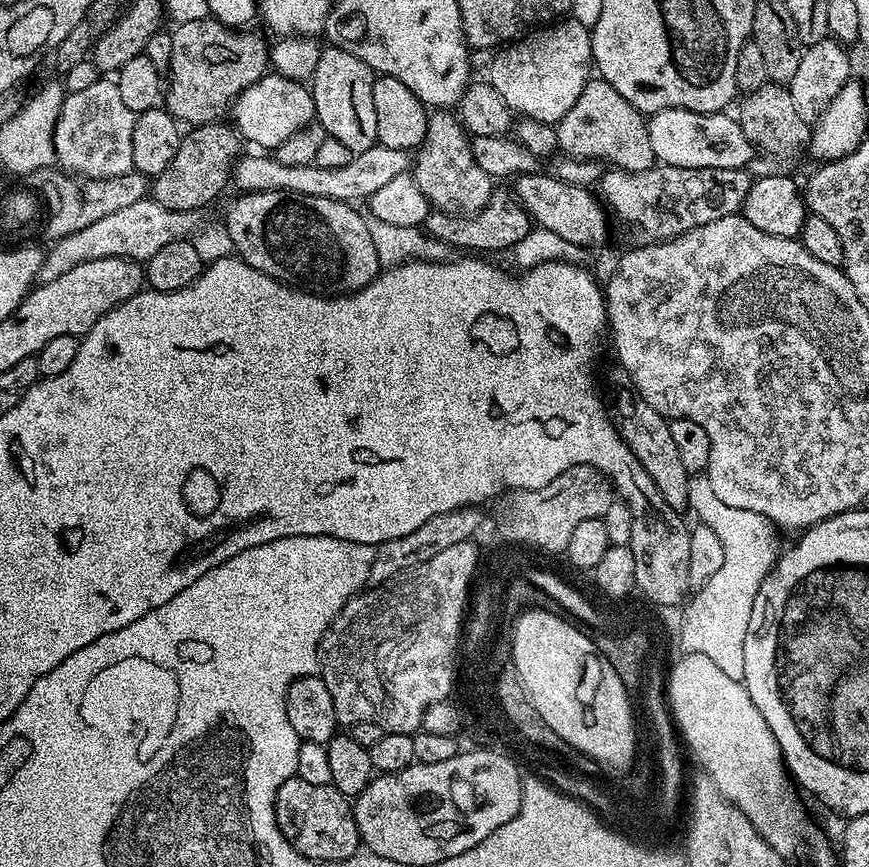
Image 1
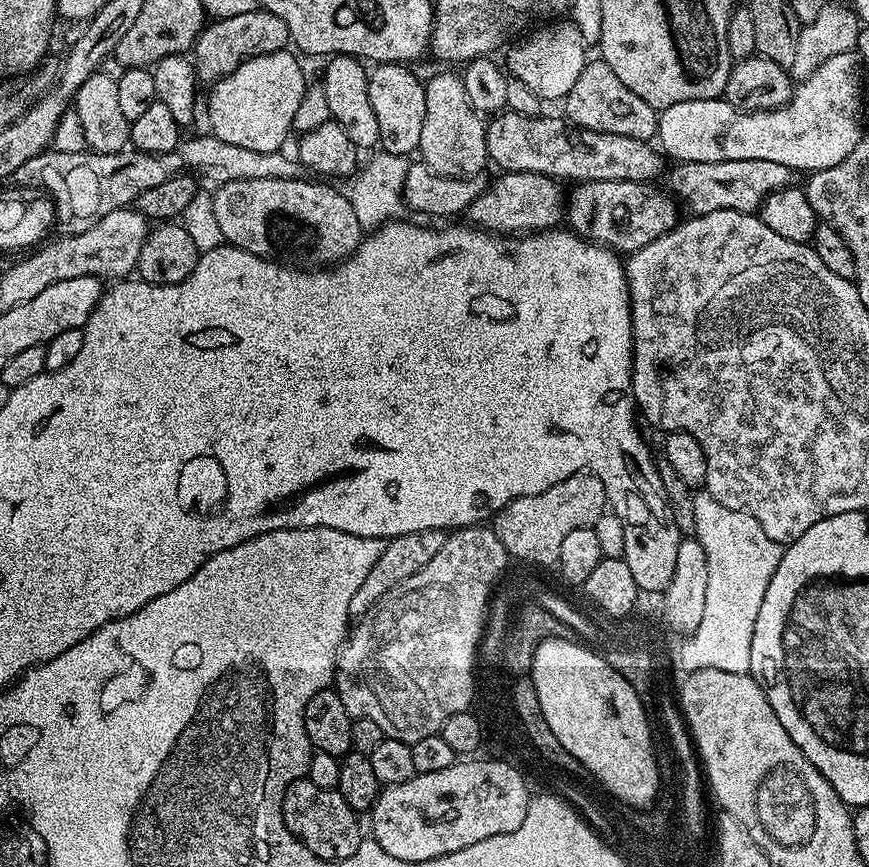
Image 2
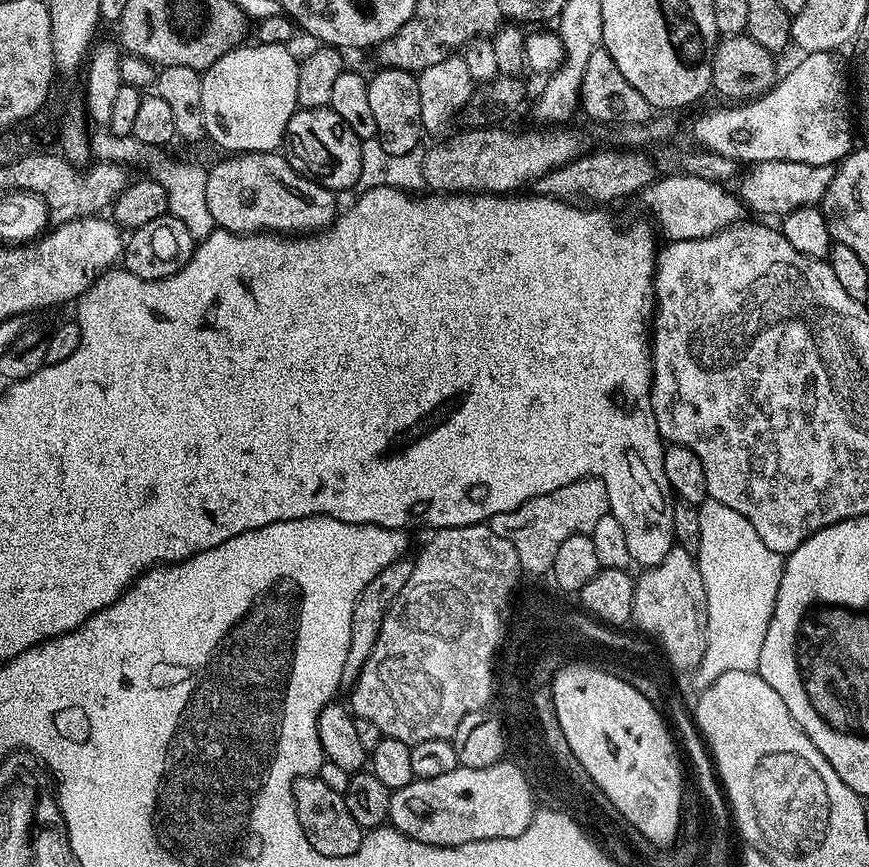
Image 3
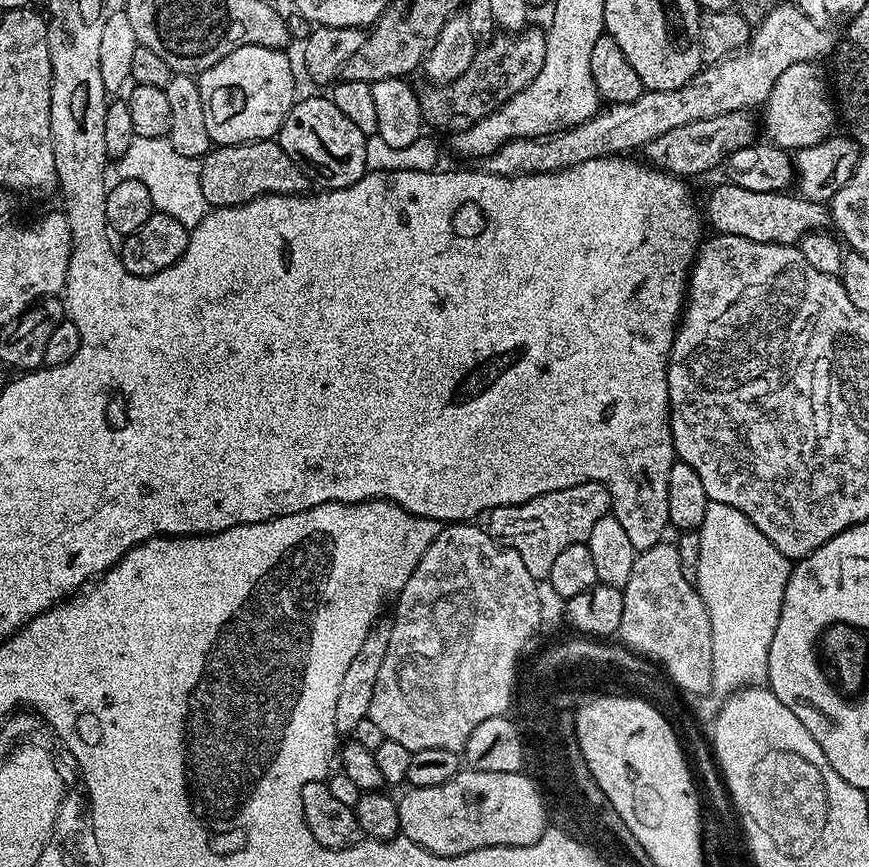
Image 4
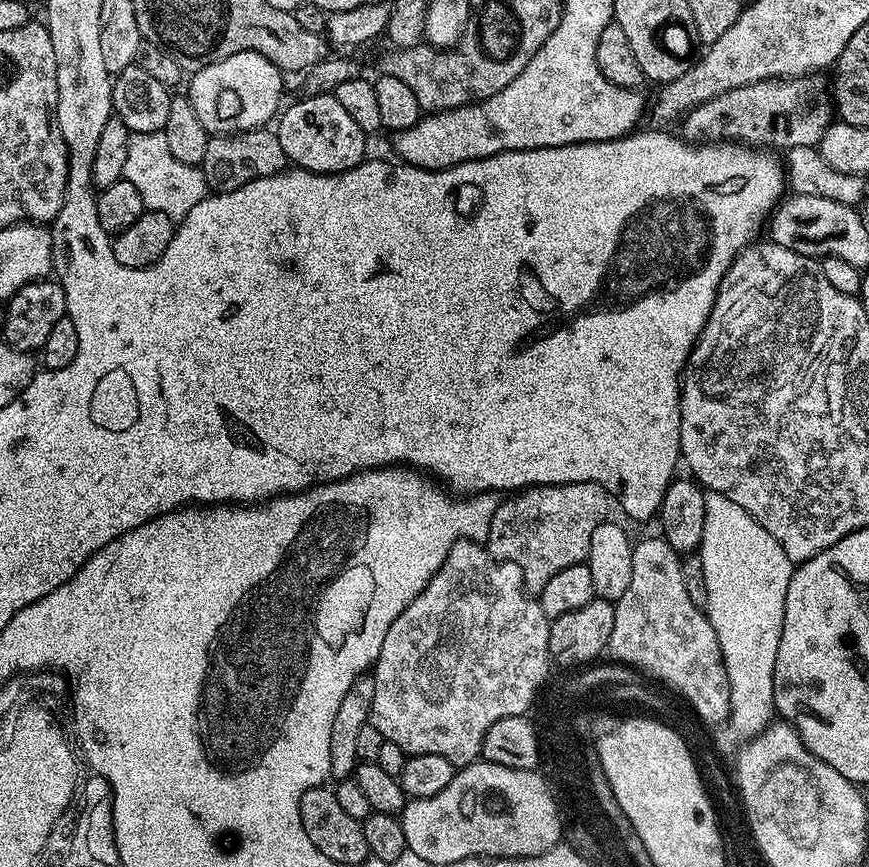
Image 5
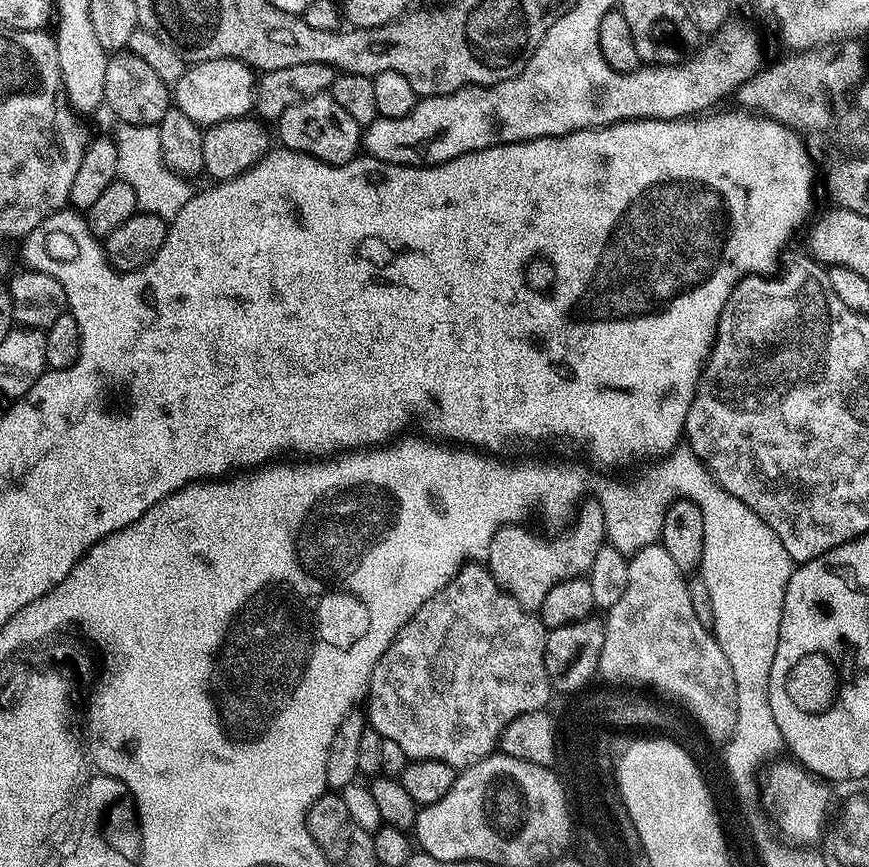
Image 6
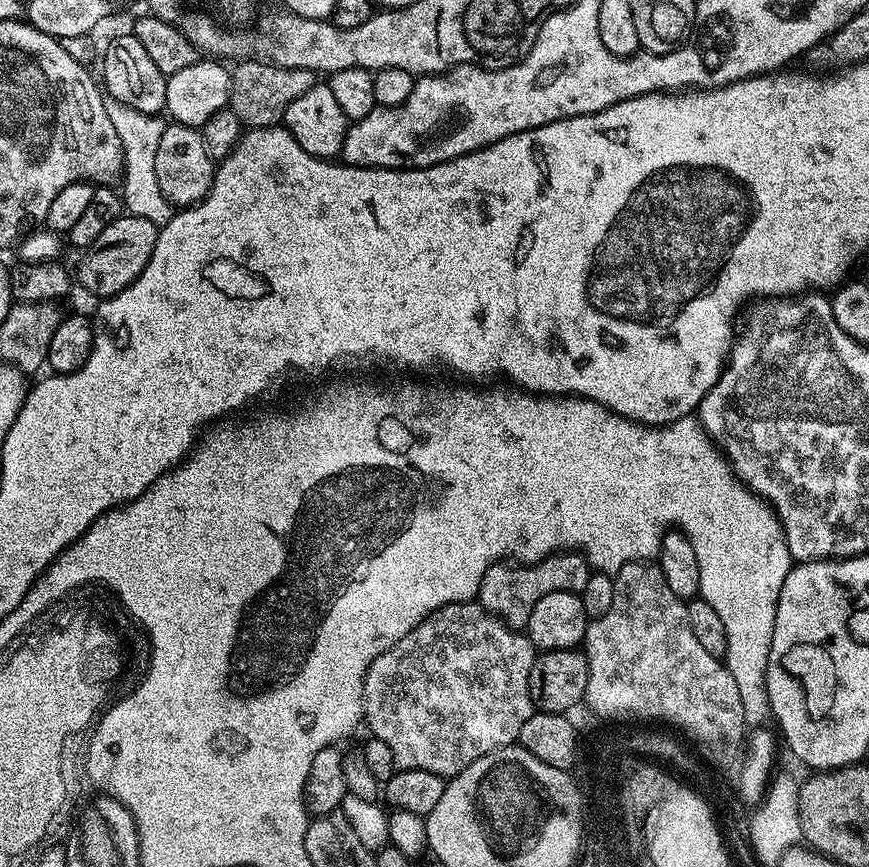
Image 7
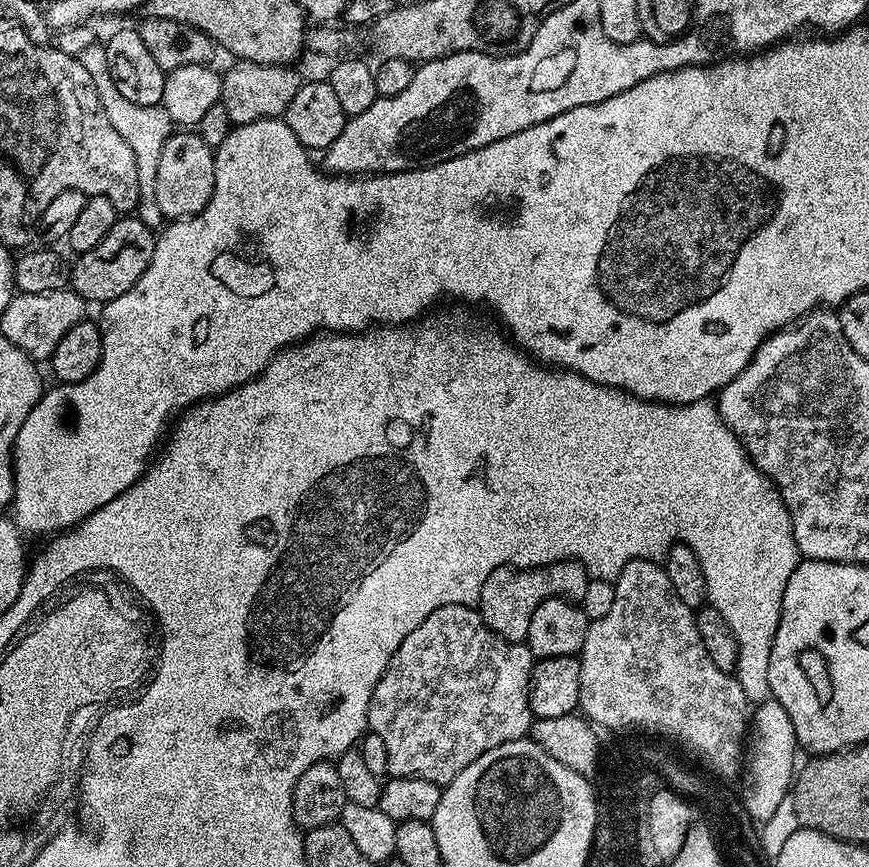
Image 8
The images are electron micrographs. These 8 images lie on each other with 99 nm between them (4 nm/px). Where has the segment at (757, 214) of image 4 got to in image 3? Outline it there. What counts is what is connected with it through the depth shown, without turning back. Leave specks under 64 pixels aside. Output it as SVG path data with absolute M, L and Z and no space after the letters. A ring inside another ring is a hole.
M671 173L659 177L640 193L640 199L654 216L667 241L686 241L690 238L706 238L731 224L741 221L744 207L739 197L728 192L724 184L711 183L697 175Z

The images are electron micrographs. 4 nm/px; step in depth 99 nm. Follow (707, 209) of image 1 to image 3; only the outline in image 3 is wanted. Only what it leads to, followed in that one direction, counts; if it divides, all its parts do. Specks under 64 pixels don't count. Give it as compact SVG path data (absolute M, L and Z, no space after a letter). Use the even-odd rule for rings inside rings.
M763 160L747 169L748 173L741 175L738 180L740 203L750 213L757 212L757 217L776 216L783 218L787 212L793 212L805 206L816 206L830 182L834 178L836 168L830 164L811 164L810 162L786 162L785 160Z

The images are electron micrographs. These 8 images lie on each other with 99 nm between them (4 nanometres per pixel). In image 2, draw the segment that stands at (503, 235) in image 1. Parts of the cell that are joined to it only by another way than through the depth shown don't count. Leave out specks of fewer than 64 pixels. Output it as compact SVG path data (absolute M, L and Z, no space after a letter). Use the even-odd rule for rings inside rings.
M500 172L482 195L474 198L466 213L467 223L493 234L535 234L552 230L561 222L566 208L566 188L561 181L546 174Z

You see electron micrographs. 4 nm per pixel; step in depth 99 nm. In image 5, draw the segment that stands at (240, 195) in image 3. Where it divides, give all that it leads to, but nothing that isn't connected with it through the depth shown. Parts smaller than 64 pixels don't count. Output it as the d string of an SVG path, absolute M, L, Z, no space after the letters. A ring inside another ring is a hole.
M265 126L245 132L213 135L198 167L213 193L229 192L238 190L238 186L246 186L246 182L254 182L258 178L285 171L286 157L282 150L282 142L278 142L275 131Z

